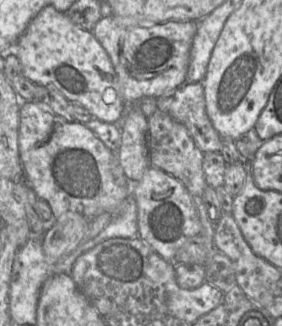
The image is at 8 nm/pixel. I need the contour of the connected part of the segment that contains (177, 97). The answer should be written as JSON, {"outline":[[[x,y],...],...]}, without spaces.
{"outline":[[[201,82],[185,83],[171,93],[158,97],[157,109],[182,123],[200,151],[220,152],[222,137],[206,113]]]}

